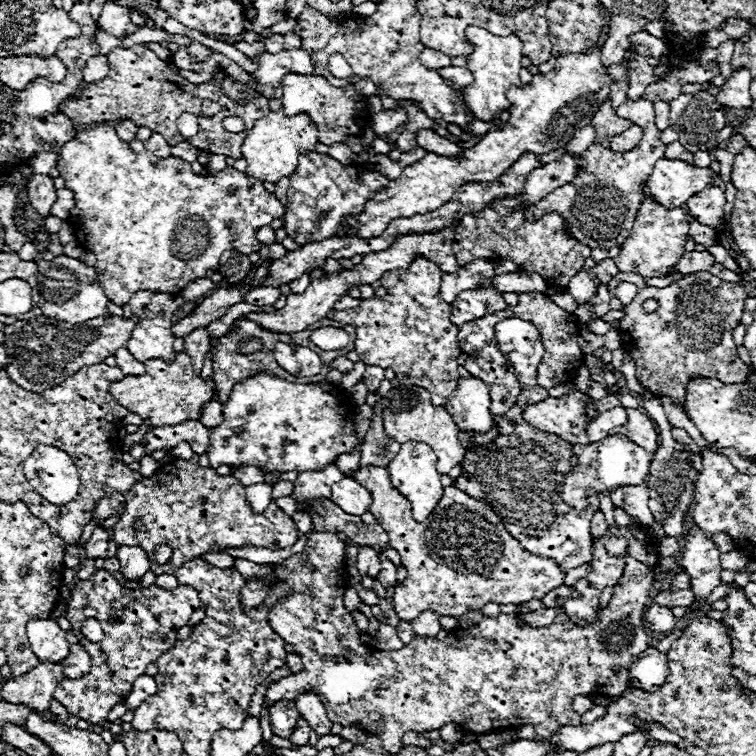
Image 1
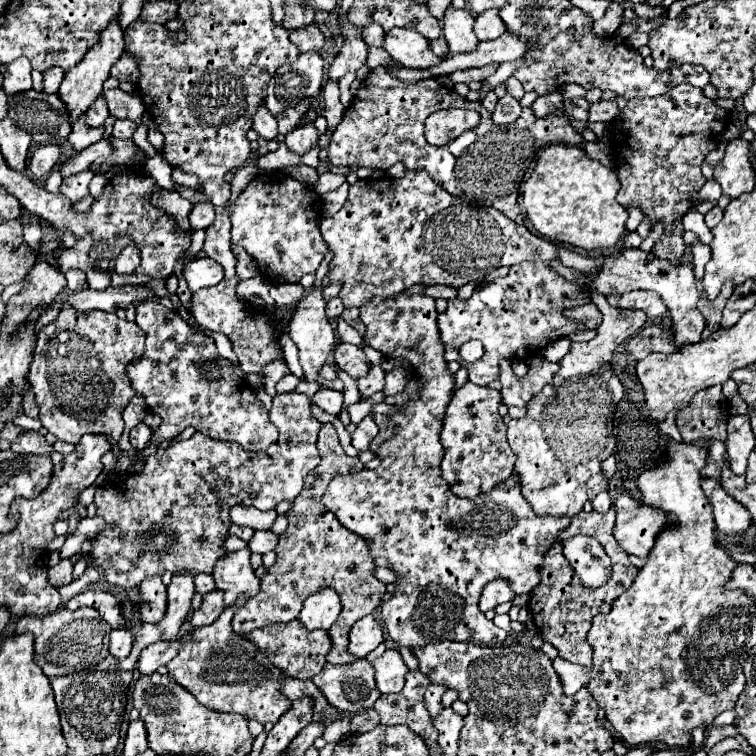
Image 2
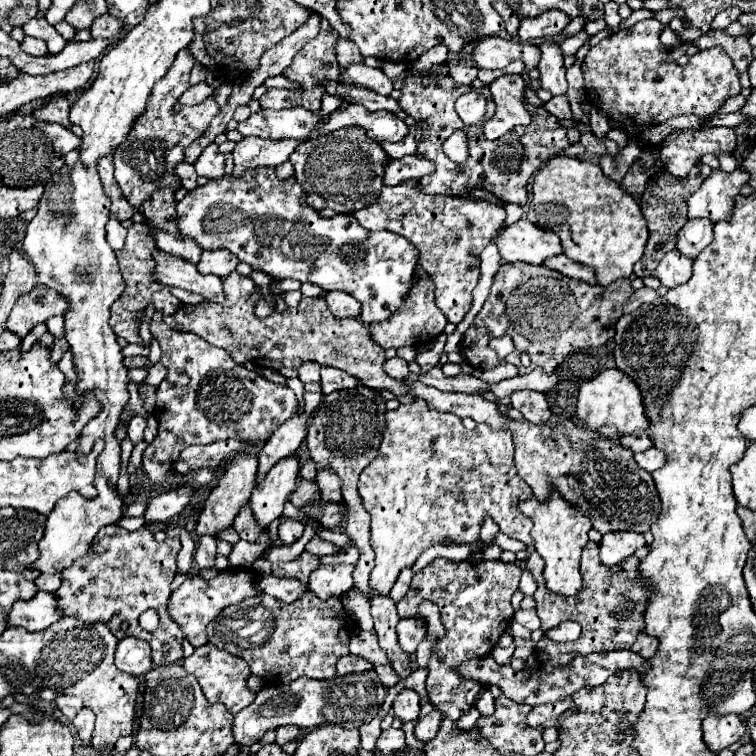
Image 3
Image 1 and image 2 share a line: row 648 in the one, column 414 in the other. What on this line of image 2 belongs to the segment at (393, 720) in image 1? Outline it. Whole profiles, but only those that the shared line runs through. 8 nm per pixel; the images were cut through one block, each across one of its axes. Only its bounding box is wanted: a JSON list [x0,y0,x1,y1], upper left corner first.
[322,294,570,646]

